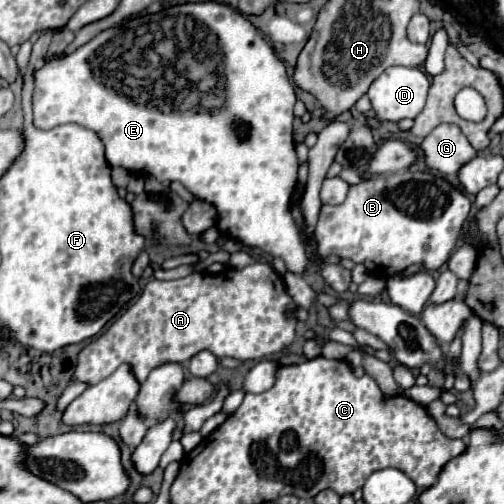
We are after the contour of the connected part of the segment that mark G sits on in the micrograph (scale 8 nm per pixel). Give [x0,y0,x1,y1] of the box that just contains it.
[419,125,479,175]

